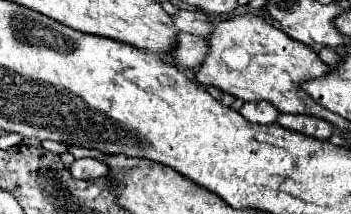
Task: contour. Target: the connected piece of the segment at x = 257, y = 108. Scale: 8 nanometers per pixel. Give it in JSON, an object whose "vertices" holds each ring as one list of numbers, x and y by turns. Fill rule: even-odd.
{"vertices":[[256,101,256,103,244,103,242,109,240,109,242,117,250,123,260,123,260,125,266,125,266,123,274,123,276,117,278,117,278,109,274,109,270,103,266,101]]}

